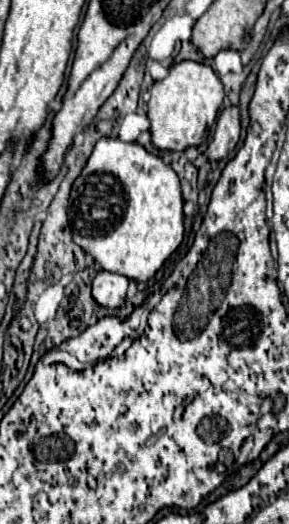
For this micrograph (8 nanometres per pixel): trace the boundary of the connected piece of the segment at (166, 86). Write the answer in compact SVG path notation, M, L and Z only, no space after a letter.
M182 60L170 68L164 80L158 80L150 88L148 118L152 144L158 150L186 150L190 146L200 146L206 130L216 122L218 110L224 100L224 86L216 72L202 62Z

